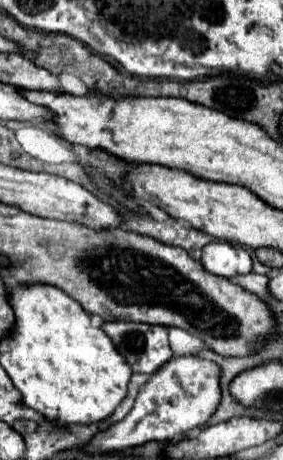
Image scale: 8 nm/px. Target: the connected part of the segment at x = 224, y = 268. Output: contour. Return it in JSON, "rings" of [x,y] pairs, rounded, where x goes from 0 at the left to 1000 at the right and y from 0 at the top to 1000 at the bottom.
{"rings":[[[742,526],[714,539],[714,578],[784,604],[827,604],[890,591],[890,565],[876,548],[813,526]]]}

